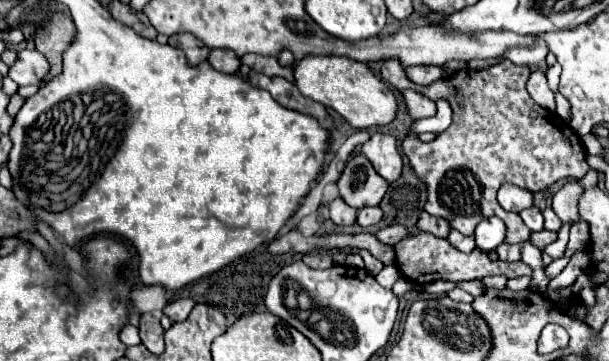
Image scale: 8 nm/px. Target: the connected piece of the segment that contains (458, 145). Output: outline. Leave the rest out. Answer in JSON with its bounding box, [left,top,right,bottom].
[381,60,589,244]

